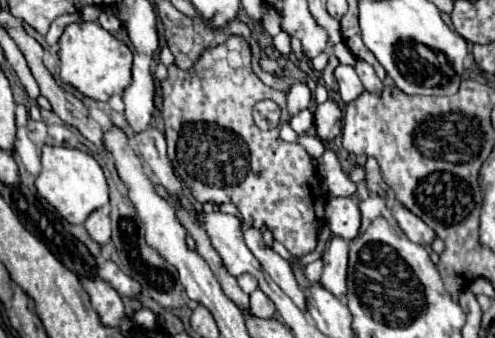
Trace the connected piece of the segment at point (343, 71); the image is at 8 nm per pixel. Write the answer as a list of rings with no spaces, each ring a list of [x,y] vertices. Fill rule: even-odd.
[[[340,64],[340,66],[336,68],[334,76],[336,76],[338,86],[340,86],[338,92],[340,92],[340,96],[342,96],[342,100],[344,100],[346,104],[352,102],[354,98],[358,98],[358,94],[364,92],[364,84],[360,82],[360,78],[358,78],[358,74],[356,74],[356,70],[354,70],[352,66]]]

